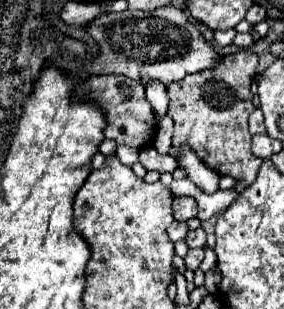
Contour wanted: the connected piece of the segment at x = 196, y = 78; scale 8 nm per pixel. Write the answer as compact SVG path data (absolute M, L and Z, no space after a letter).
M239 50L231 56L225 56L217 66L211 70L201 70L191 76L185 76L183 80L169 84L169 114L175 122L173 130L173 148L189 146L195 150L199 160L207 164L211 170L215 170L219 176L231 176L235 180L245 182L245 186L251 186L255 182L255 174L261 166L261 158L257 158L251 152L251 134L247 130L247 118L255 110L253 106L253 94L251 94L251 82L257 74L259 58L251 50Z

